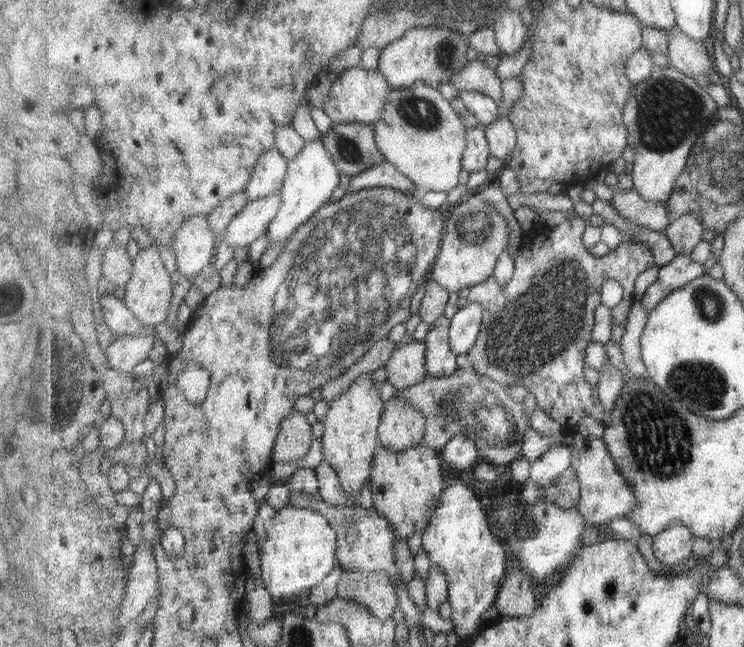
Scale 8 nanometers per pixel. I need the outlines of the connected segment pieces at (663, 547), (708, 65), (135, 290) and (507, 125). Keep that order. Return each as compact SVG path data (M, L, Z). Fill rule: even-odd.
M675 522L663 533L653 538L653 553L665 566L672 568L677 563L693 559L693 540L696 538L693 531L681 522Z
M679 27L669 32L669 54L666 56L670 65L696 79L702 86L713 84L709 72L715 69L715 61L711 60L705 44L685 35Z
M150 246L142 249L134 257L133 278L125 286L125 296L123 300L127 308L134 312L134 316L146 327L159 326L165 322L171 302L173 302L174 285L171 280L175 273L169 272L161 260L161 247Z
M508 115L499 117L495 122L485 126L491 154L501 162L517 148L517 129Z

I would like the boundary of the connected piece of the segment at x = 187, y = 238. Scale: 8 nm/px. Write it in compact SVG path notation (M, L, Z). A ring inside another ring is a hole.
M209 213L189 218L177 231L171 246L176 256L177 273L192 280L205 266L217 262L217 246L221 246L222 236L211 227Z

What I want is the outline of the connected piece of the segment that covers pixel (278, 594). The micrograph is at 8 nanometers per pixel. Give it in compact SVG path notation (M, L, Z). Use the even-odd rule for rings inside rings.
M288 506L276 514L273 528L267 532L267 542L259 547L261 580L265 584L272 600L293 597L309 591L327 578L338 563L337 560L337 531L324 514L305 508Z

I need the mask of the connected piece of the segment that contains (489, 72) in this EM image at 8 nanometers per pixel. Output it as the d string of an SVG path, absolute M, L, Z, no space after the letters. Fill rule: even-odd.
M472 60L455 76L451 76L451 84L458 92L479 91L498 103L503 100L503 81L496 73L496 68L489 68L486 63Z

